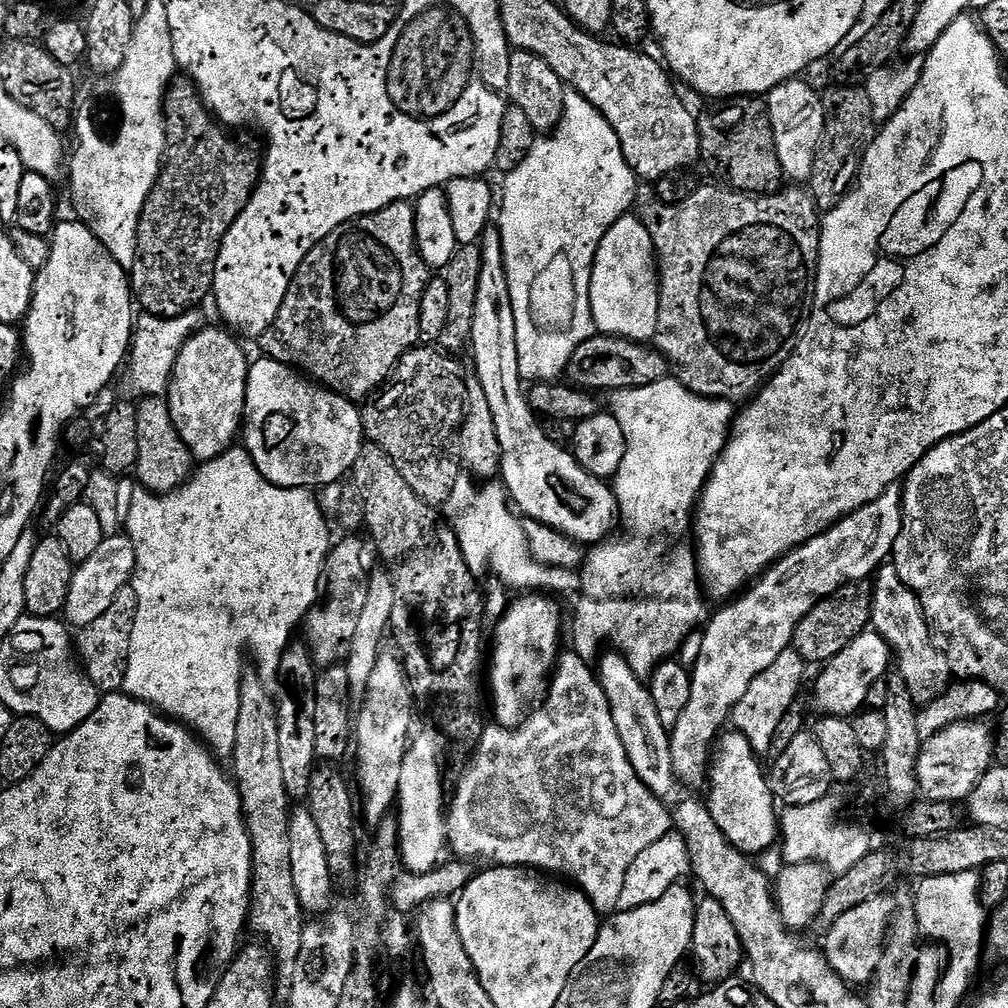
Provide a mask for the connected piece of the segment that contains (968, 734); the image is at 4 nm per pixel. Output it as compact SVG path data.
M983 719L960 720L938 733L929 735L920 750L916 776L923 795L930 800L964 802L978 782L993 767L998 756L998 740Z

